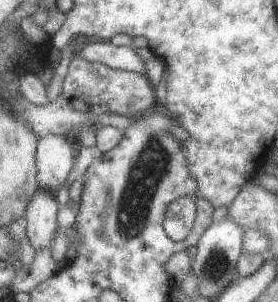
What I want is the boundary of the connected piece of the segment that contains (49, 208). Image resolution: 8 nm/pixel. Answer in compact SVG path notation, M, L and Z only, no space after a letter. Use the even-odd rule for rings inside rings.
M37 189L30 198L23 218L26 220L25 236L35 253L52 240L59 208L53 194L49 192Z

